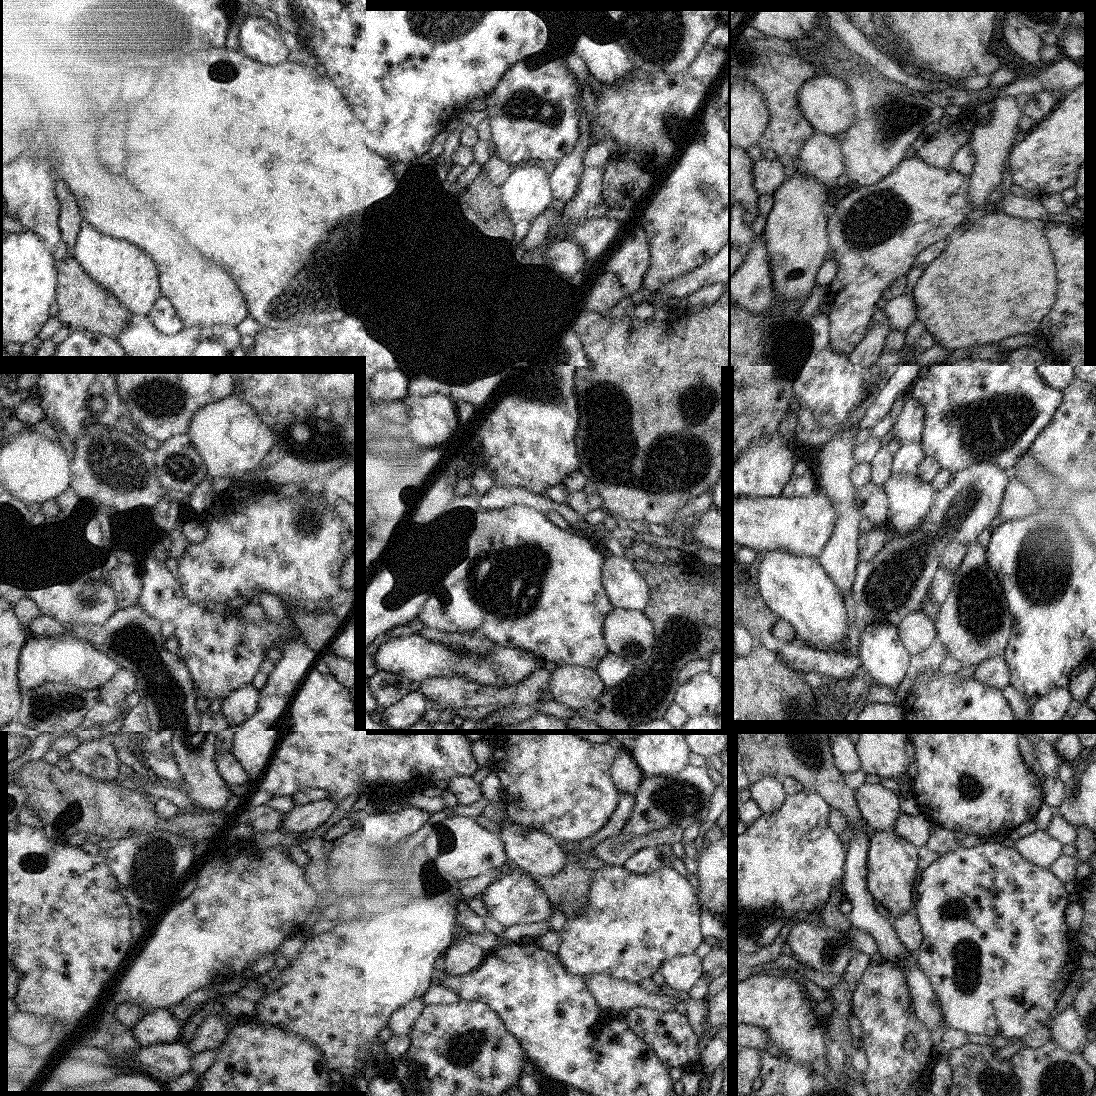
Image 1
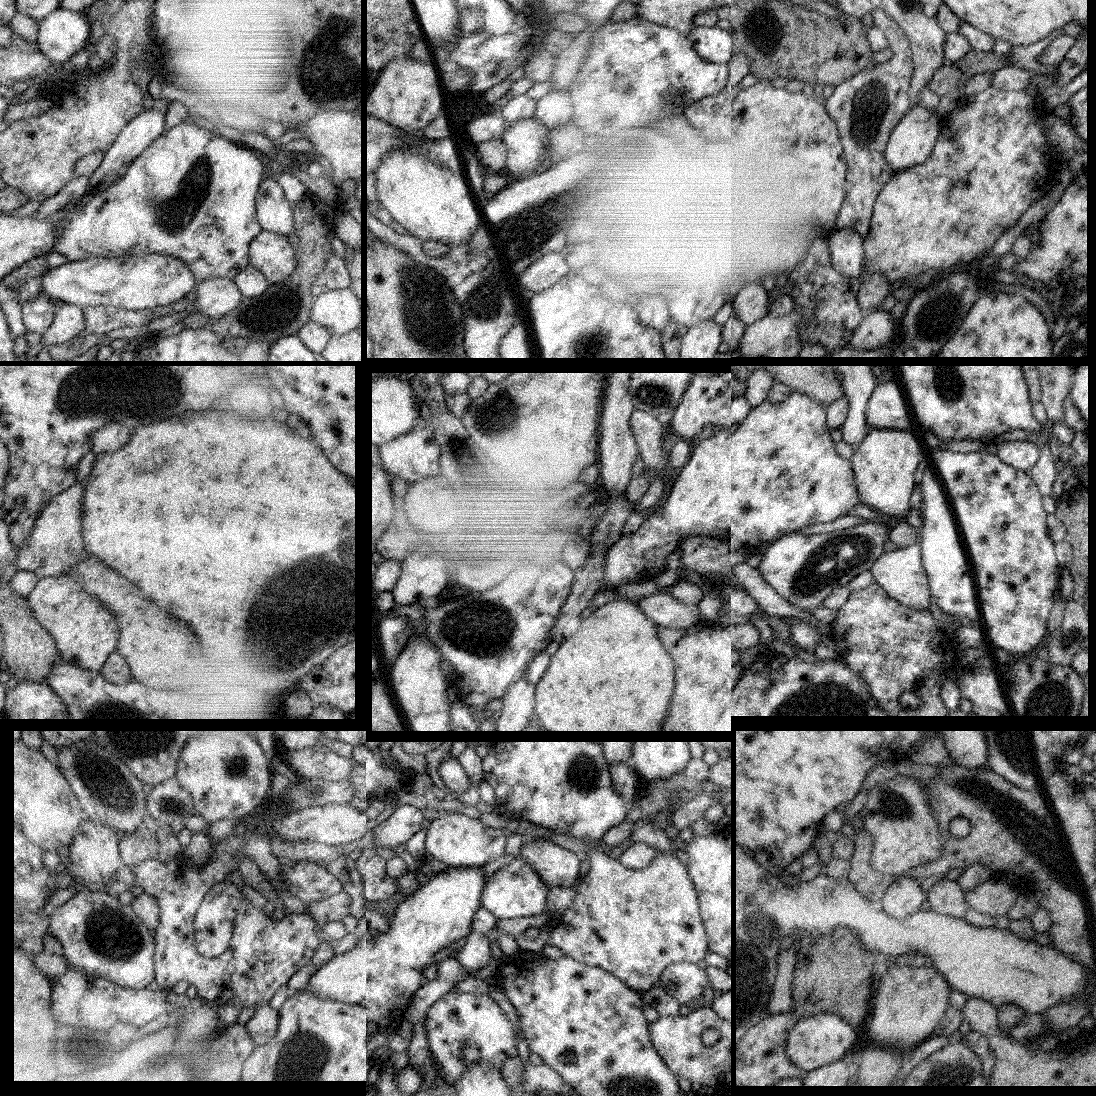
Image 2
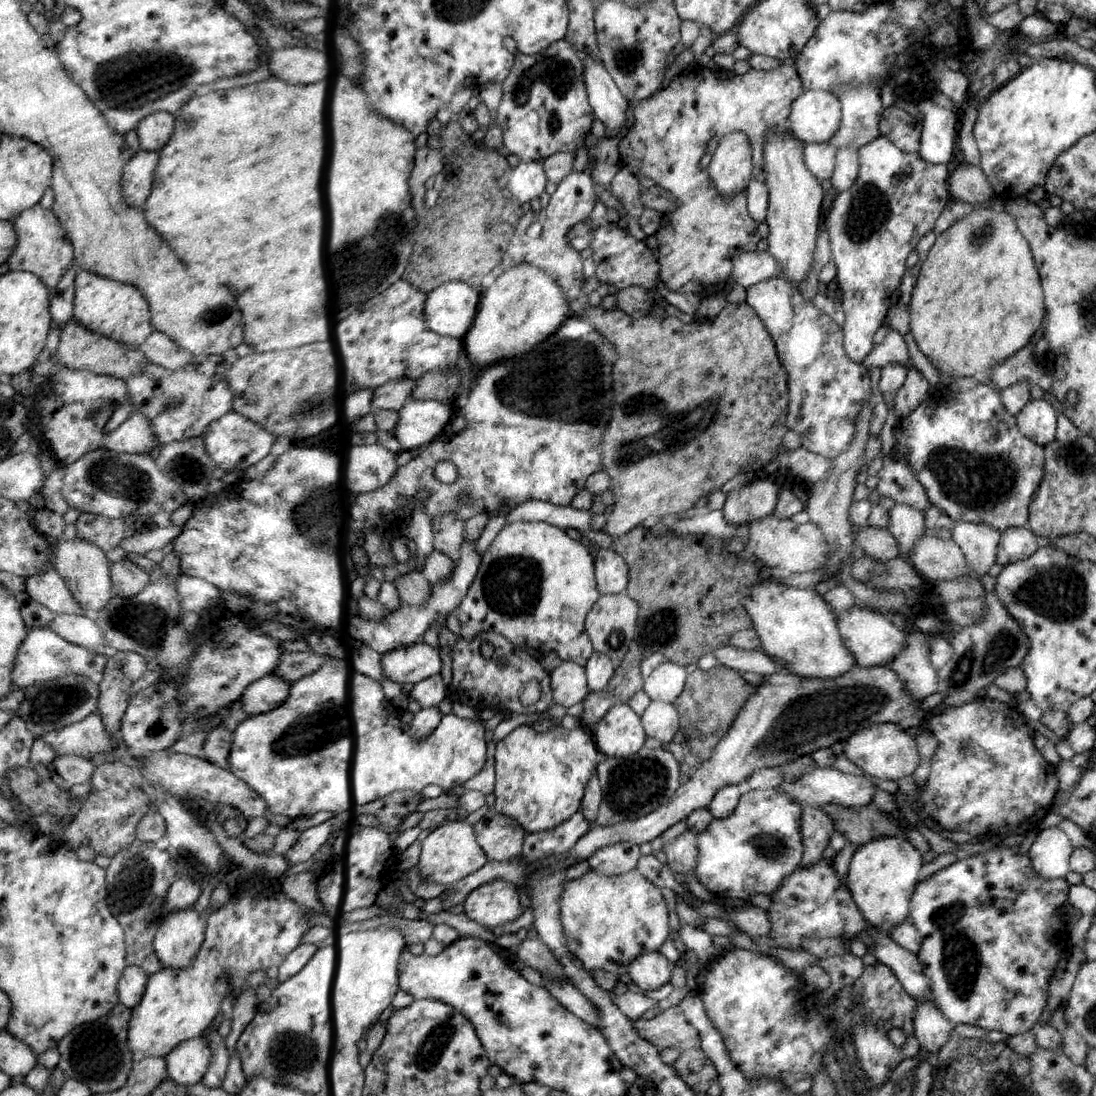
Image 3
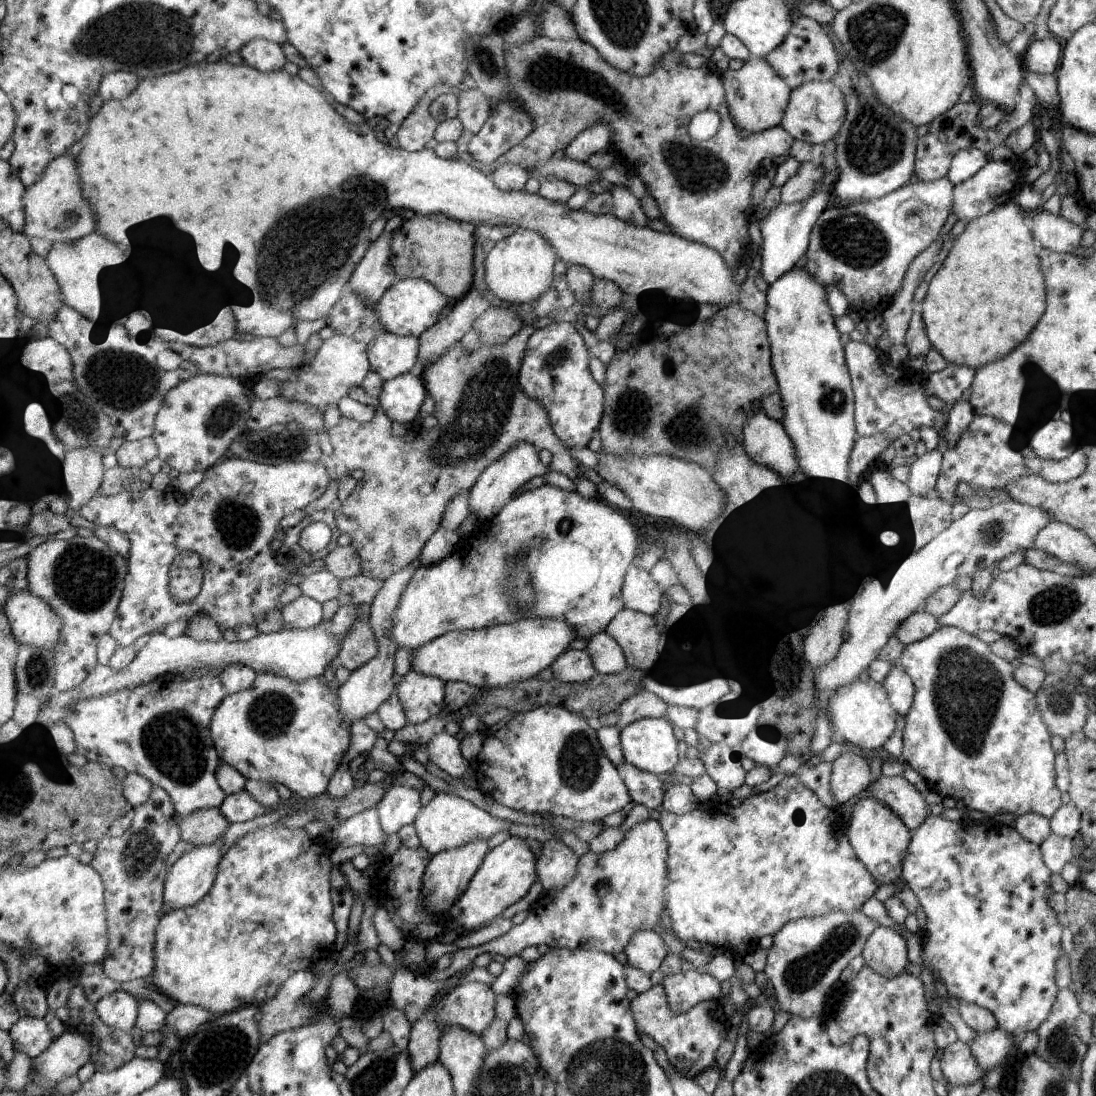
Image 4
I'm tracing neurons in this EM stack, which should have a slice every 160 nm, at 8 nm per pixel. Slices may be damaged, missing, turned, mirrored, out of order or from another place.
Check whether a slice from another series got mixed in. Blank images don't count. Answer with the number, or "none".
none

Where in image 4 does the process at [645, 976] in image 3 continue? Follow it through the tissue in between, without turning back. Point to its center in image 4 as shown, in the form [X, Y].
[645, 952]

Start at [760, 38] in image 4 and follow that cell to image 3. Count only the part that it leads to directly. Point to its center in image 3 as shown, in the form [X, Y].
[782, 24]

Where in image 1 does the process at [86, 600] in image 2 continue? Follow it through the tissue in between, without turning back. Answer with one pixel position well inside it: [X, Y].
[123, 268]

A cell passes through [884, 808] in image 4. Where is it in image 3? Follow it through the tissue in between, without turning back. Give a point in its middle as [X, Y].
[882, 875]

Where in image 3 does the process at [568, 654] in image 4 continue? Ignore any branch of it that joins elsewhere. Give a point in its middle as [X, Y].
[568, 684]

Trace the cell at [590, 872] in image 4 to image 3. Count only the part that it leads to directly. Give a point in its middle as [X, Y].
[606, 920]

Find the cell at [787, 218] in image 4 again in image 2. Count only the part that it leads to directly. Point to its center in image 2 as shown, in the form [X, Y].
[393, 631]

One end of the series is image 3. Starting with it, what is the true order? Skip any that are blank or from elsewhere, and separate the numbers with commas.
3, 1, 2, 4

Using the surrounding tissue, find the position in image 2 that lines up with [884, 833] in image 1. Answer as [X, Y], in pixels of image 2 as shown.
[888, 437]

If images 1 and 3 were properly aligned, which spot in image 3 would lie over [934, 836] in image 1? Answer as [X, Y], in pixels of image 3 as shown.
[936, 827]

